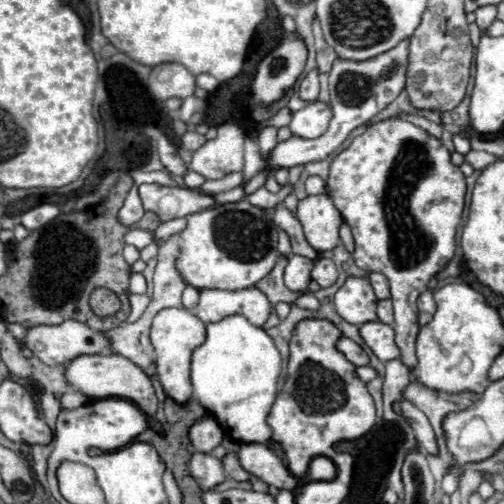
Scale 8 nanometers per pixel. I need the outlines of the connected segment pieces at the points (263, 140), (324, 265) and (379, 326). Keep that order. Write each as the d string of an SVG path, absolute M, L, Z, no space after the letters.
M266 127L262 133L260 133L260 137L258 137L258 145L260 145L260 151L262 151L262 157L268 161L268 157L270 157L270 153L272 153L272 149L276 147L276 129L272 129L272 127Z
M320 257L320 259L314 263L312 279L314 279L320 287L330 287L330 285L334 285L336 279L338 279L338 271L336 271L334 261L332 261L332 259L326 259L326 257Z
M370 321L360 327L360 335L366 345L374 351L380 361L390 361L400 357L400 349L394 341L394 329L382 321Z

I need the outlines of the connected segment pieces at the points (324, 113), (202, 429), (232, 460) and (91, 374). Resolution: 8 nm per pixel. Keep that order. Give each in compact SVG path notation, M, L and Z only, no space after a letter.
M314 101L292 115L290 131L292 135L302 137L302 139L316 139L328 129L330 119L332 119L330 105Z
M208 415L204 421L198 421L190 429L190 441L200 453L212 453L212 449L220 445L222 437L224 431L220 429L220 425L216 425L216 419L212 415Z
M226 453L226 457L222 459L222 465L224 465L224 471L230 479L236 479L236 481L248 481L250 479L250 473L242 469L242 465L238 463L238 457L234 453Z
M94 353L94 355L80 355L72 359L66 367L66 381L70 387L78 389L90 399L106 399L106 397L120 397L136 403L146 415L154 415L158 409L158 399L154 393L154 387L150 383L150 377L132 361L118 353Z

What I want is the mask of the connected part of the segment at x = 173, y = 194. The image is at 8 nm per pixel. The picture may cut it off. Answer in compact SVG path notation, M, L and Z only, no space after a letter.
M140 185L140 197L146 211L152 211L160 221L186 217L212 207L216 201L210 193L188 187L160 187Z

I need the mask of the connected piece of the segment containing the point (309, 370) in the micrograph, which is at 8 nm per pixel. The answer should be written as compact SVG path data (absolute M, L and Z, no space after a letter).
M304 319L296 325L292 339L290 339L290 359L288 359L288 377L278 393L270 415L268 415L268 425L272 427L272 439L282 445L286 459L288 459L288 469L294 477L304 479L304 473L308 471L308 463L314 455L324 455L332 453L334 445L338 441L352 441L360 439L366 435L374 423L376 423L376 409L374 409L374 399L366 389L366 383L360 381L356 375L356 365L352 365L344 353L338 351L336 343L342 337L340 329L328 321L328 319Z

